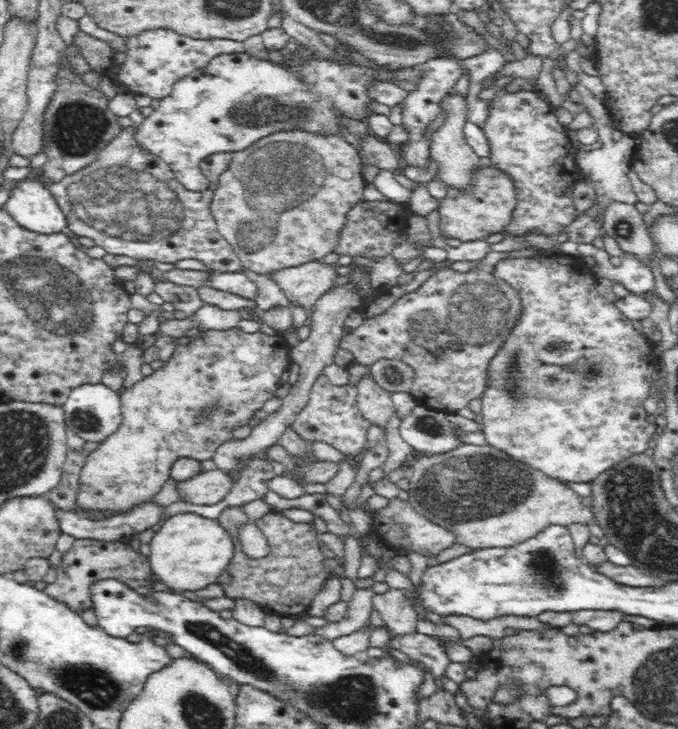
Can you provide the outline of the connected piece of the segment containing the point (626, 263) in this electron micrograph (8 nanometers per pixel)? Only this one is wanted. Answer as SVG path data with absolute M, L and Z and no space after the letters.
M622 255L619 266L615 266L614 274L610 279L615 283L621 284L631 295L638 295L646 298L648 293L654 291L654 275L650 267L640 263L634 255Z

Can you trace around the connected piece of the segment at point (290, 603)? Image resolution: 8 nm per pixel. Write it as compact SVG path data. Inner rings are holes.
M243 506L226 507L217 520L232 535L234 541L234 554L226 568L232 580L227 584L217 583L222 586L224 596L228 598L250 600L267 613L294 618L306 612L327 580L334 578L334 570L324 565L324 561L328 559L321 551L319 532L312 522L294 522L282 512L269 512L251 521ZM250 522L264 533L270 545L270 552L262 558L252 558L242 550L239 530Z

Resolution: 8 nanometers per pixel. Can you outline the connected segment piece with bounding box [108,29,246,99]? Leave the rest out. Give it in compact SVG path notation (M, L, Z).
M146 29L132 38L128 38L128 56L124 66L116 72L108 72L113 80L128 86L130 90L140 90L140 94L151 98L164 98L170 94L178 80L201 70L214 59L214 56L237 54L245 52L244 44L238 40L218 39L193 39L182 36L172 29Z

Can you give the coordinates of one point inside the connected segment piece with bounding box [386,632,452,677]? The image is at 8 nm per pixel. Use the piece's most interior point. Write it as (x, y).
(427, 649)

